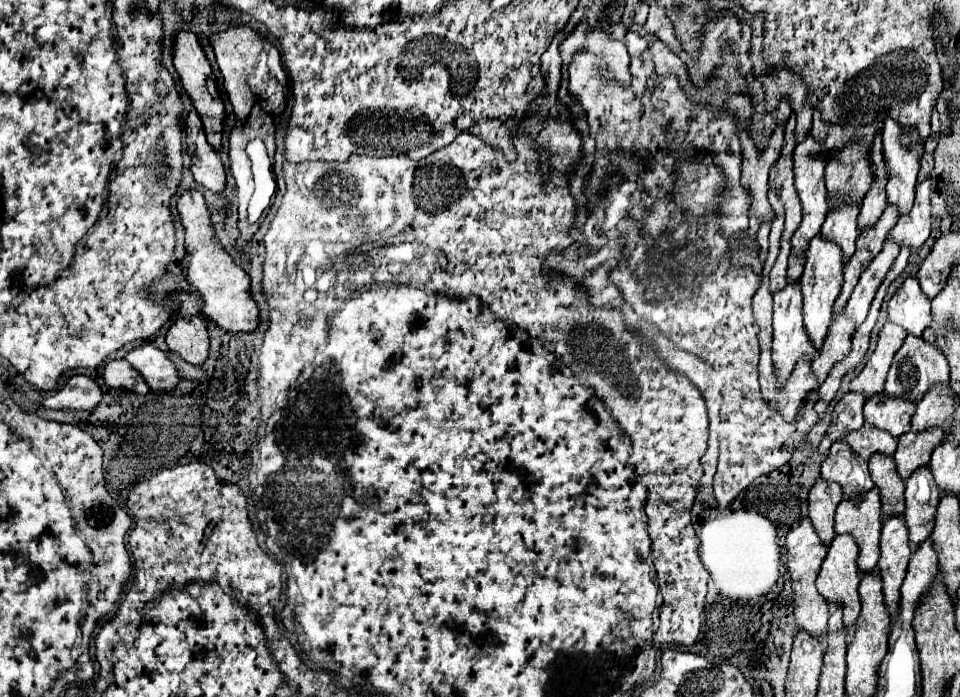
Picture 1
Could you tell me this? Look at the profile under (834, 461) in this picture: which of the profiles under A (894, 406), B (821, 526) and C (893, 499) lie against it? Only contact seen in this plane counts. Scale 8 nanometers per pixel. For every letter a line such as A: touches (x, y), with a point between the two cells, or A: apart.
A: apart
B: touches (834, 481)
C: touches (869, 472)

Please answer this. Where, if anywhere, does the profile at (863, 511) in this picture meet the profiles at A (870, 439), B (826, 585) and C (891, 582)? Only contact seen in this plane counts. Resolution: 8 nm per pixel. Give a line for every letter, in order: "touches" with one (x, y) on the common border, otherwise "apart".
A: apart
B: touches (857, 546)
C: touches (879, 542)

